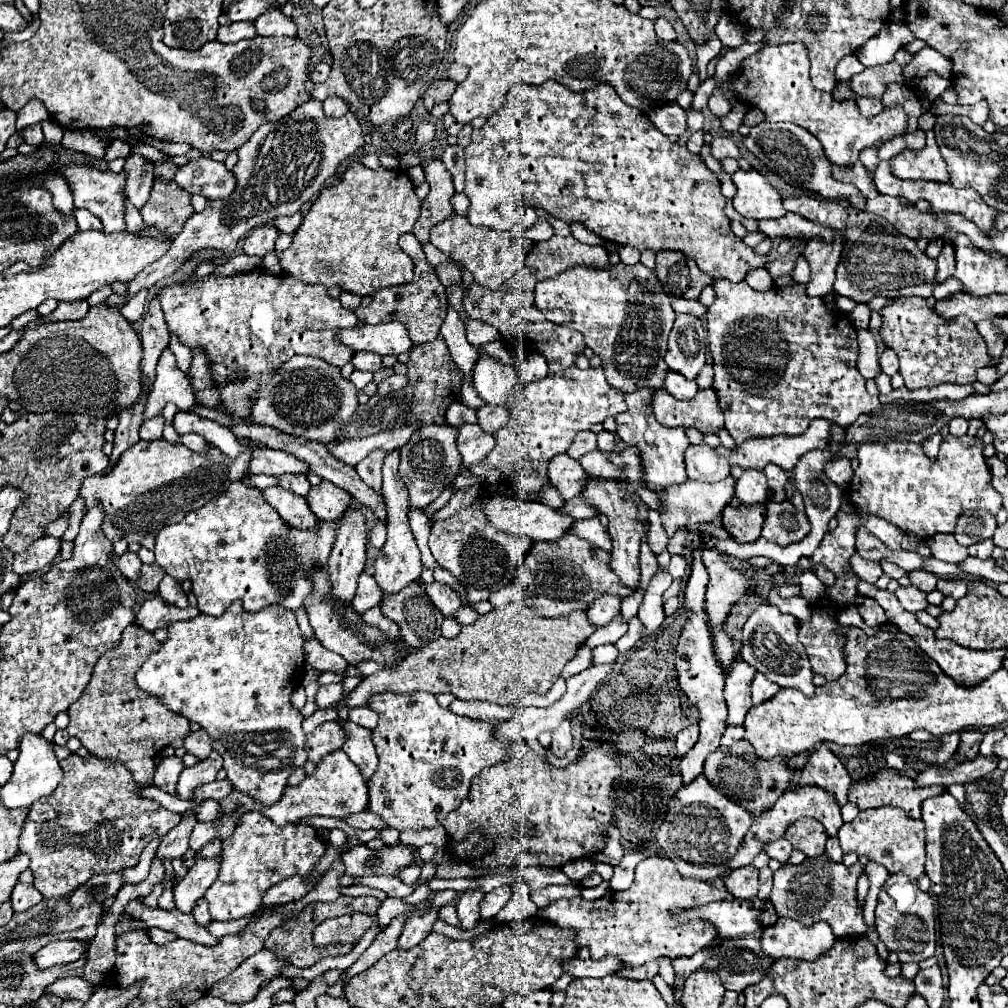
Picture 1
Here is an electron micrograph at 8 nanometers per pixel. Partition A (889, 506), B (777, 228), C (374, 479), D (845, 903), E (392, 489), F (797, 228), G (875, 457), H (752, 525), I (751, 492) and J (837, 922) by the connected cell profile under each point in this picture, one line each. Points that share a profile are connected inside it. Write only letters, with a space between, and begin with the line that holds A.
A G
B F
C
D J
E
H
I

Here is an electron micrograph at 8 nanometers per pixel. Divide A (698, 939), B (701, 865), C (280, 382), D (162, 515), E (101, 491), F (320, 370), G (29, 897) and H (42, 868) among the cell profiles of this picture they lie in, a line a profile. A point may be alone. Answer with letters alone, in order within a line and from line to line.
A
B
C F
D E
G
H

